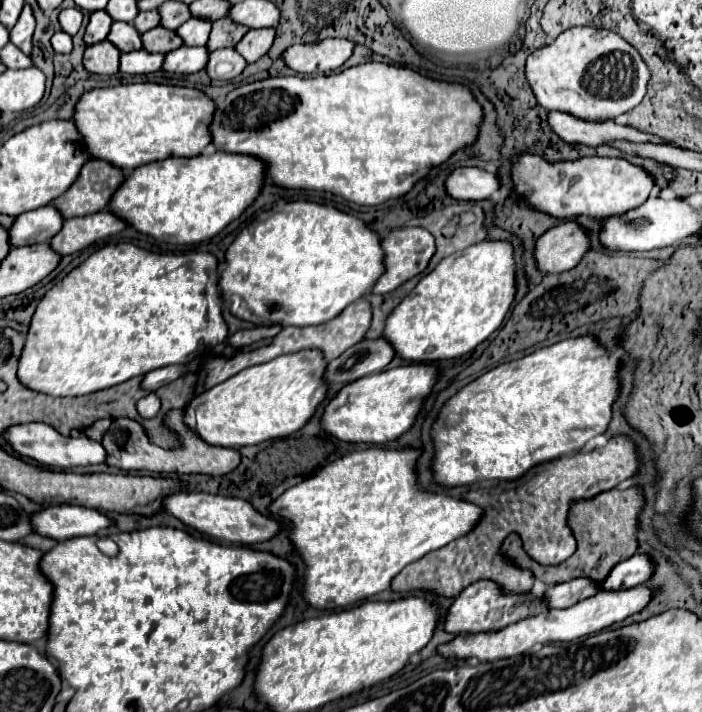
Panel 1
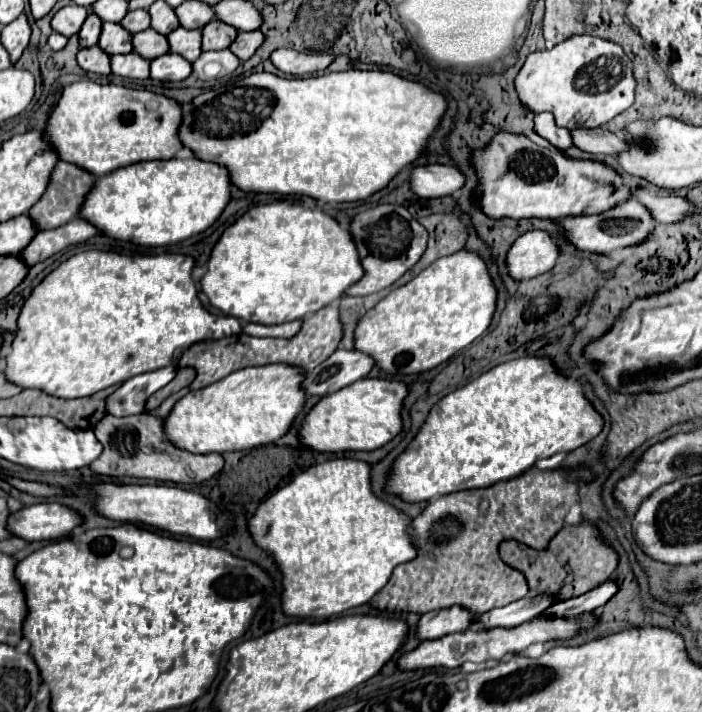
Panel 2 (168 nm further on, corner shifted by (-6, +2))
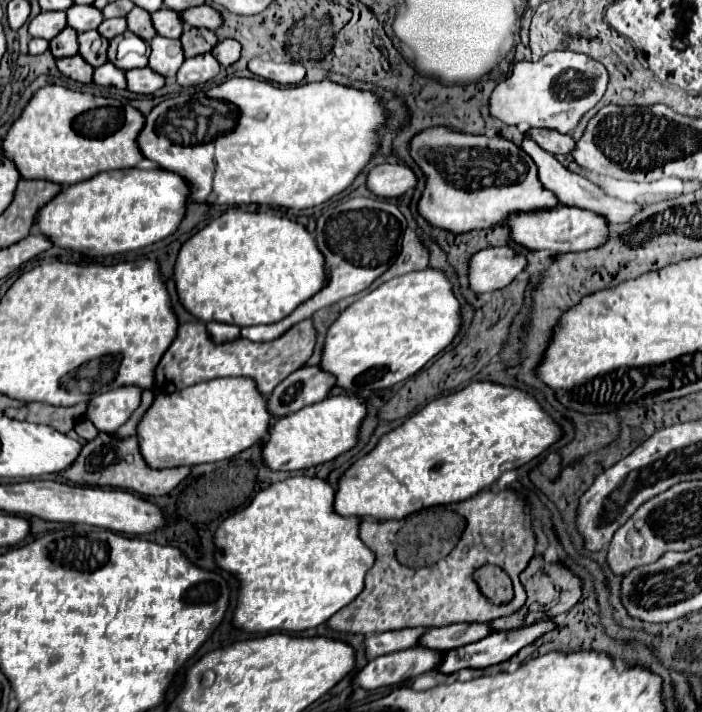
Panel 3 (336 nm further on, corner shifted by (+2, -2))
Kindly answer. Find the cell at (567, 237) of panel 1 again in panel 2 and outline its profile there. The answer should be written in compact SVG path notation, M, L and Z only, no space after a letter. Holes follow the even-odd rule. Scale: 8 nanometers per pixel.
M528 231L520 235L506 255L508 275L514 281L532 279L550 271L558 259L558 245L544 231Z

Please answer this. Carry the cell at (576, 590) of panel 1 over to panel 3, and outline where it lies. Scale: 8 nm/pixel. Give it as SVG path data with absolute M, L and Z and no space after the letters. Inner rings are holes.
M452 623L444 627L432 627L426 631L426 637L422 637L422 645L438 651L450 651L484 639L490 635L490 631L492 629L488 623Z

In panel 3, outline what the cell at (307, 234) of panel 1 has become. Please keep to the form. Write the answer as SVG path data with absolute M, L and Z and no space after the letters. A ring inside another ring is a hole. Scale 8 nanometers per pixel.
M228 209L188 239L176 261L176 287L184 307L200 321L220 321L238 327L270 325L288 317L298 305L314 297L326 285L326 261L308 229L272 213L240 213Z

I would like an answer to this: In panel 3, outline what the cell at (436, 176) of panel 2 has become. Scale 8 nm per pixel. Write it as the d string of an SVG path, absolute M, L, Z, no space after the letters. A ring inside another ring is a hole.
M378 165L368 175L368 189L380 197L402 197L416 185L418 177L408 165Z

